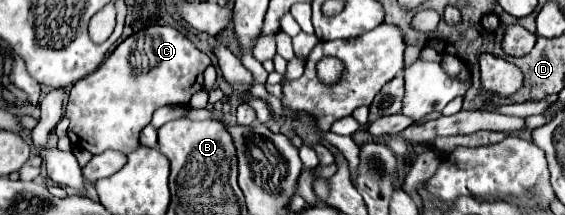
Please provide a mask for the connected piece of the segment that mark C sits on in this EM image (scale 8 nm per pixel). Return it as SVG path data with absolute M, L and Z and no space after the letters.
M149 26L149 28L143 28L143 30L135 32L135 34L131 34L129 38L125 38L125 40L113 50L113 54L101 64L101 68L97 68L97 72L91 72L85 80L79 80L77 84L73 84L71 94L69 94L69 102L67 102L67 108L65 108L65 116L71 120L69 130L67 130L69 140L73 142L73 146L85 148L85 150L91 152L91 154L101 154L101 152L105 152L105 150L117 150L117 152L125 152L125 154L133 152L133 150L139 146L139 132L151 122L151 116L153 116L153 112L155 112L157 108L161 108L161 106L165 106L165 104L187 104L189 98L191 98L195 92L199 92L199 90L203 88L203 72L205 72L205 68L207 68L209 64L211 64L209 56L207 56L205 52L197 50L195 44L193 44L185 34L181 34L179 30L175 30L175 28L171 28L171 26Z

